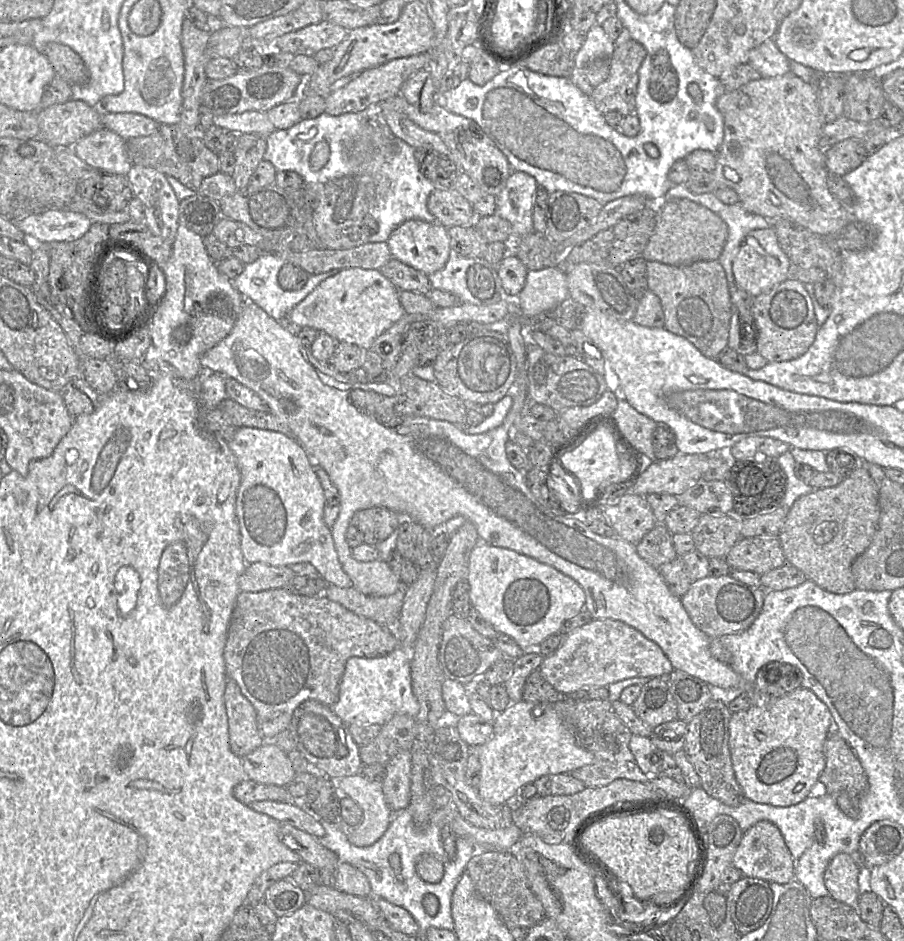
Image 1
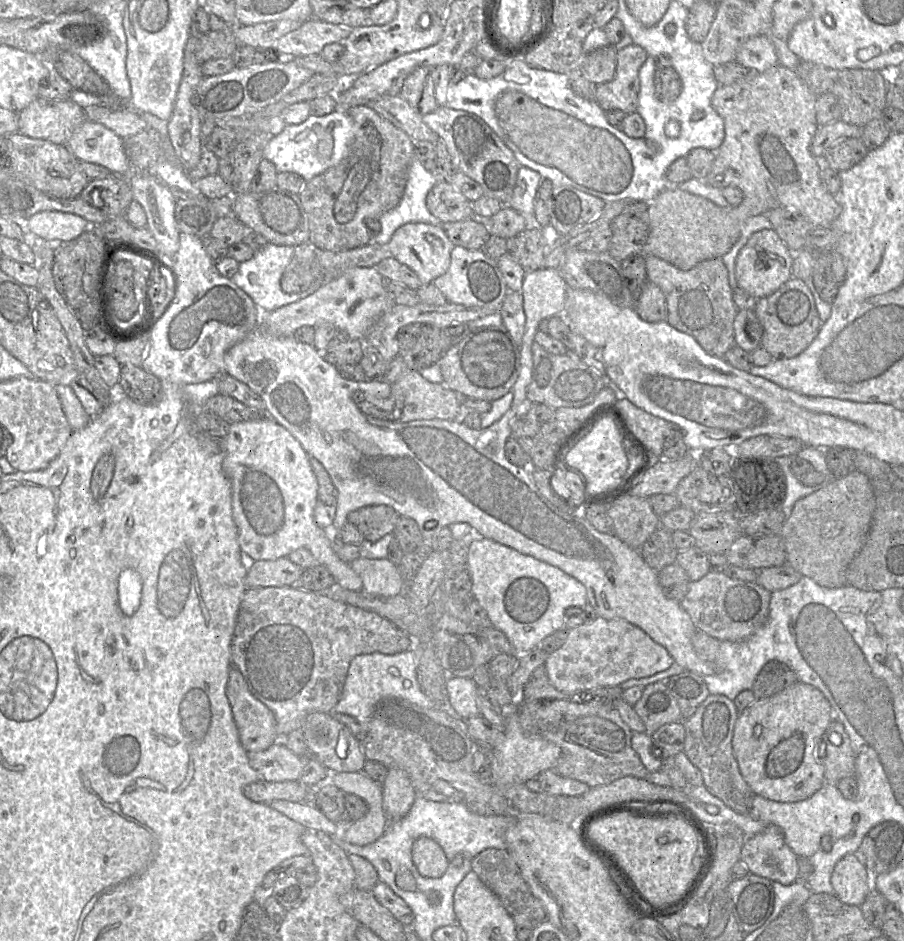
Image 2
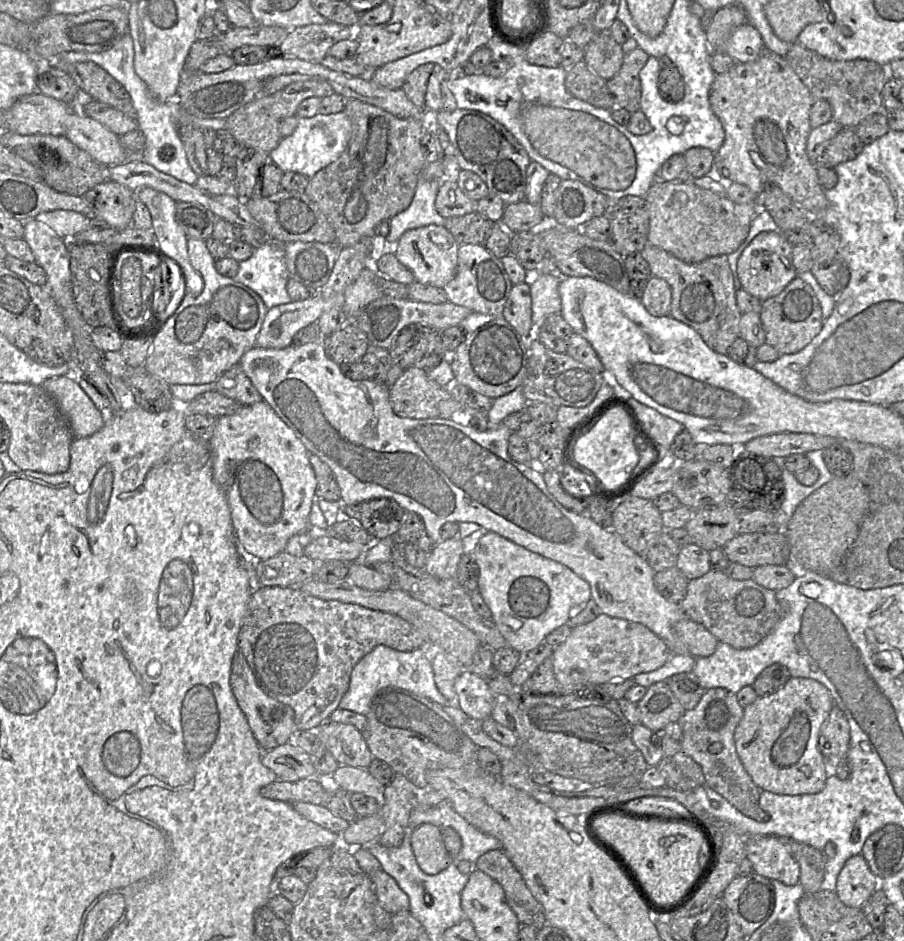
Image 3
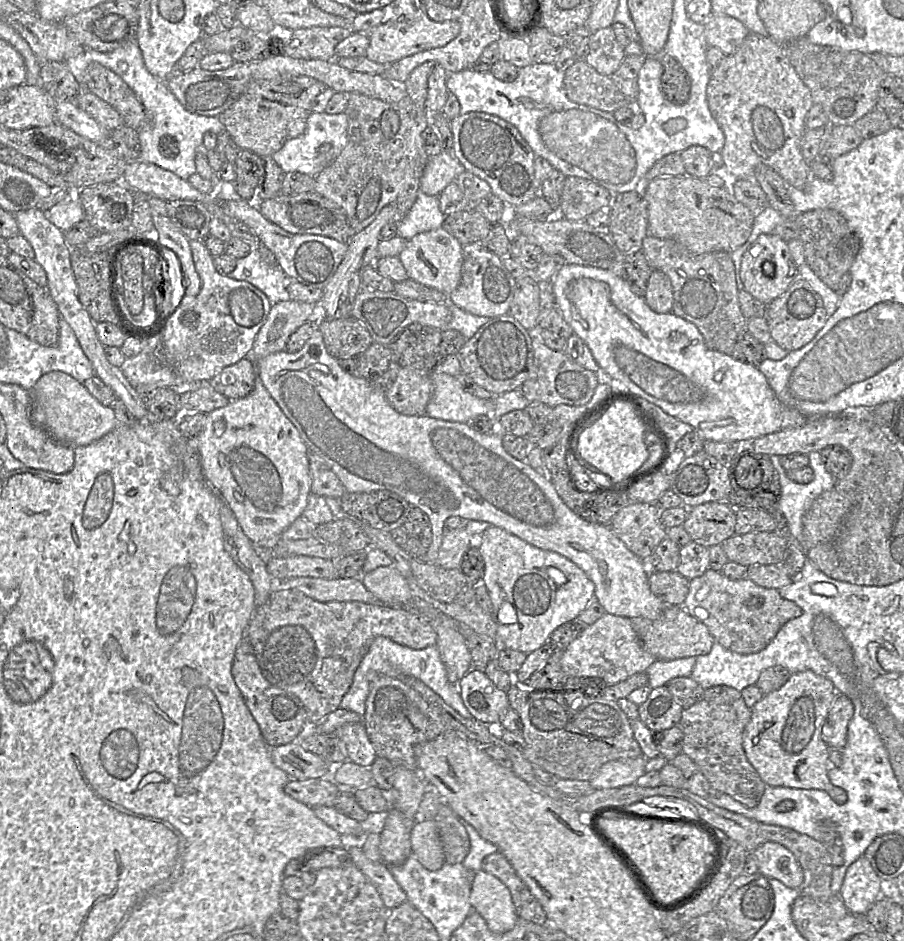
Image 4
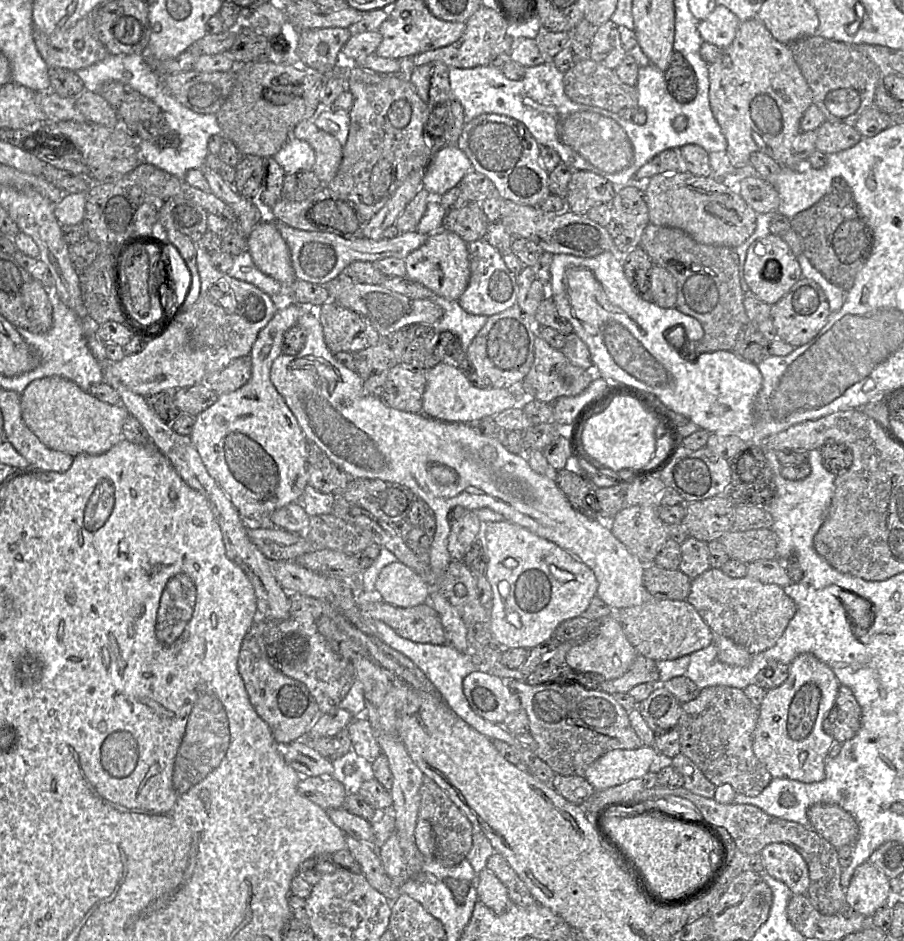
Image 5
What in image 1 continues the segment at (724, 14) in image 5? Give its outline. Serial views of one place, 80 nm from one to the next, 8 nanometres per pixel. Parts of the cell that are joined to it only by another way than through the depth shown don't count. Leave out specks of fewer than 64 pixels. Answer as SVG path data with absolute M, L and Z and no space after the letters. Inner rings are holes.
M768 39L751 50L748 62L761 77L777 77L790 71L789 60L780 52L773 39Z

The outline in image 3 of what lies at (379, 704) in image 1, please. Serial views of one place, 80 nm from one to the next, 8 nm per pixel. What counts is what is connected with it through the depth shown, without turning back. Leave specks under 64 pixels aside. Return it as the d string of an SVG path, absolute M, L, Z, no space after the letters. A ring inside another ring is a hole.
M425 644L412 651L398 651L385 645L378 645L354 666L349 687L342 697L338 709L367 715L375 694L386 687L400 688L425 697L441 706L459 707L458 695L452 701L447 700L438 690L434 681L434 672L430 648Z

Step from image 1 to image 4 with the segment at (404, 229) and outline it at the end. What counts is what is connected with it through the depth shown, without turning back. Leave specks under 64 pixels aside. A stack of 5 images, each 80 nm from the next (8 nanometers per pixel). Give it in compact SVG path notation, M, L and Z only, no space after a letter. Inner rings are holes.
M442 226L410 238L399 254L408 278L449 296L461 281L463 245Z

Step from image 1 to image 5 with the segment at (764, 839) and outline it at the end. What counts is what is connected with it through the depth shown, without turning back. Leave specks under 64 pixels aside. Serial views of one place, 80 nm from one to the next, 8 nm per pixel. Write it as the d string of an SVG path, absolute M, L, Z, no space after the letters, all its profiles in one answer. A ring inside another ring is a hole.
M771 843L760 855L765 871L783 882L793 894L806 894L810 884L808 865L802 855L785 843Z

